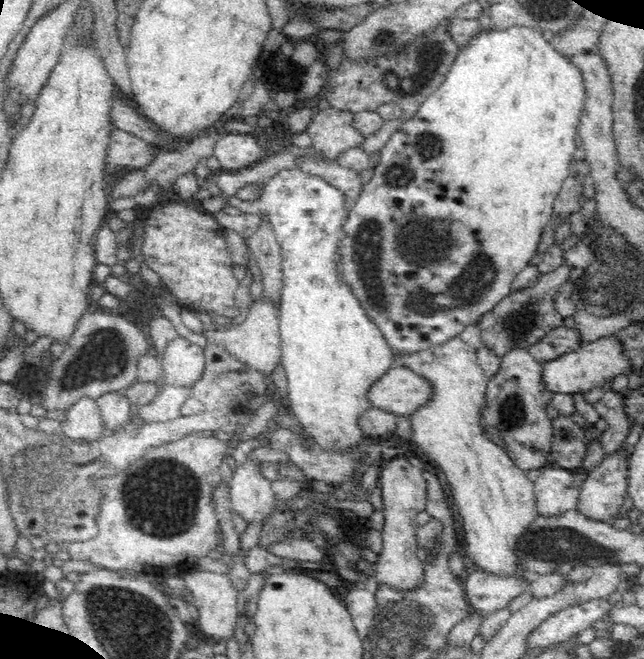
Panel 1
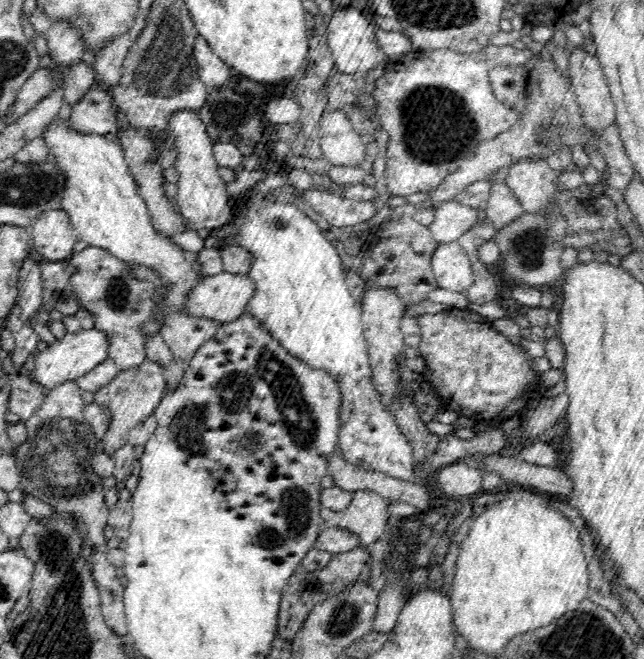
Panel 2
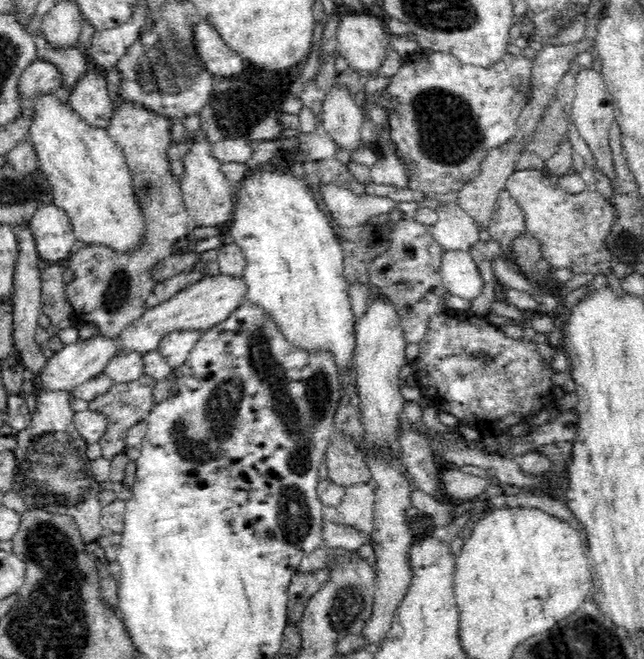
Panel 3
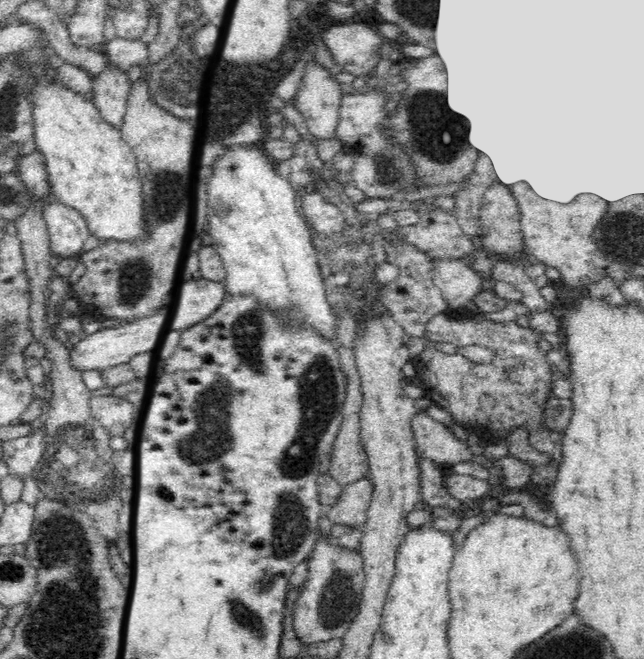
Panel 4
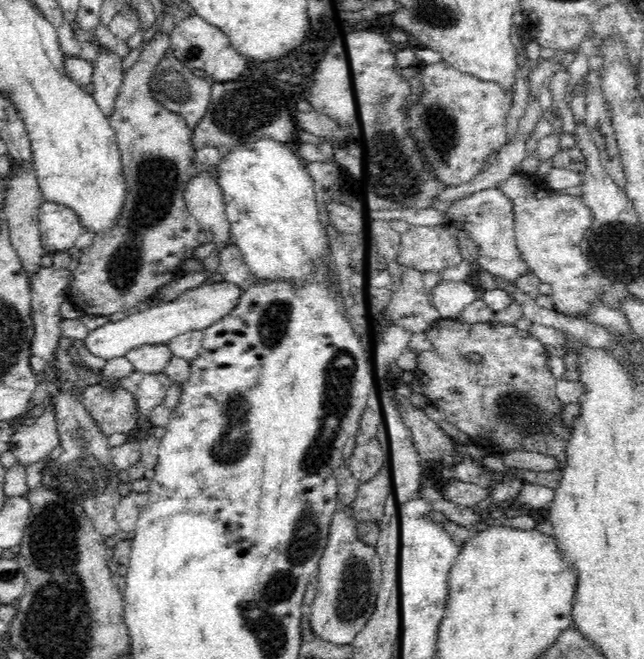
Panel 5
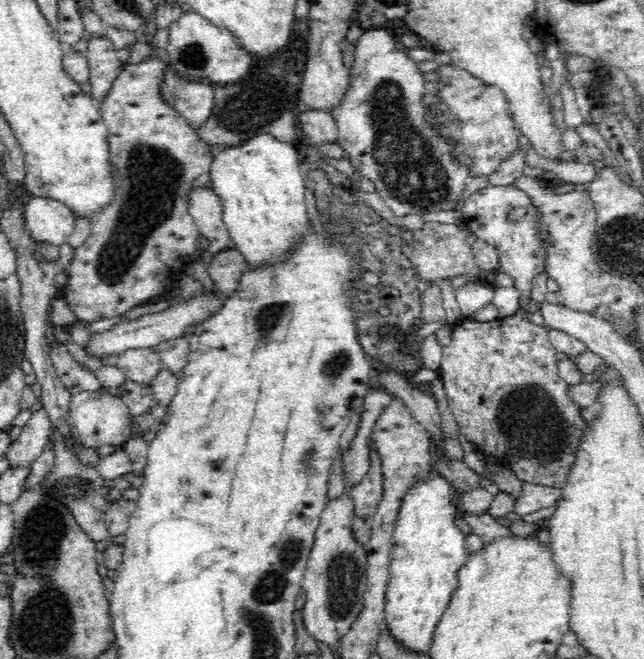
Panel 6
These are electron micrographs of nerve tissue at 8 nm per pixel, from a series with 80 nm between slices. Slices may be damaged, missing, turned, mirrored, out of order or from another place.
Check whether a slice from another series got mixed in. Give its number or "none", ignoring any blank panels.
none

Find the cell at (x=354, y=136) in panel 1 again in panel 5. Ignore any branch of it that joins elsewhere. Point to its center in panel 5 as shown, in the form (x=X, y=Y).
(x=371, y=496)

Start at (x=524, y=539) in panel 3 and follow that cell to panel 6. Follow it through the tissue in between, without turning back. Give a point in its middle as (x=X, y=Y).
(x=510, y=610)

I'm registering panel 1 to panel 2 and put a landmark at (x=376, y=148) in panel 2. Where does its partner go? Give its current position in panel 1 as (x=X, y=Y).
(x=221, y=489)

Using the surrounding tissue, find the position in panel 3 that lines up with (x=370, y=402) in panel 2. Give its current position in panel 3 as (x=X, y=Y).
(x=360, y=400)

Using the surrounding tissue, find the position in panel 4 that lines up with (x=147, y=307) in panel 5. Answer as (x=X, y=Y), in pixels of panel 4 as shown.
(x=157, y=313)

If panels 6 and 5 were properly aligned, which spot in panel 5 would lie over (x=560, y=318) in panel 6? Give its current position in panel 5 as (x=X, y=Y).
(x=553, y=321)

